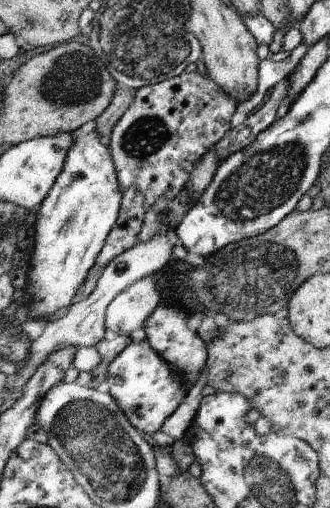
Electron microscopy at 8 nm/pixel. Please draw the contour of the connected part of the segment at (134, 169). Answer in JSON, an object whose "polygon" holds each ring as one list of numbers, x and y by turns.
{"polygon":[[184,71,180,76,135,92,133,103,116,122,110,137,111,157,122,195,119,217,87,279,137,244,145,213,159,197,169,200,180,196,189,181,193,165,201,161,201,157,231,129,229,121,238,106,237,101,211,81,207,74,204,76,197,72]]}

